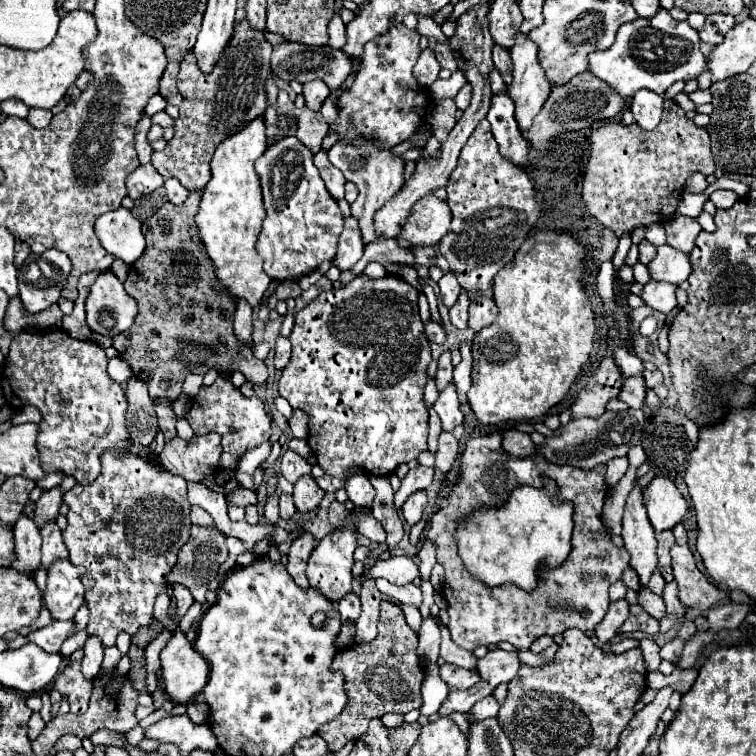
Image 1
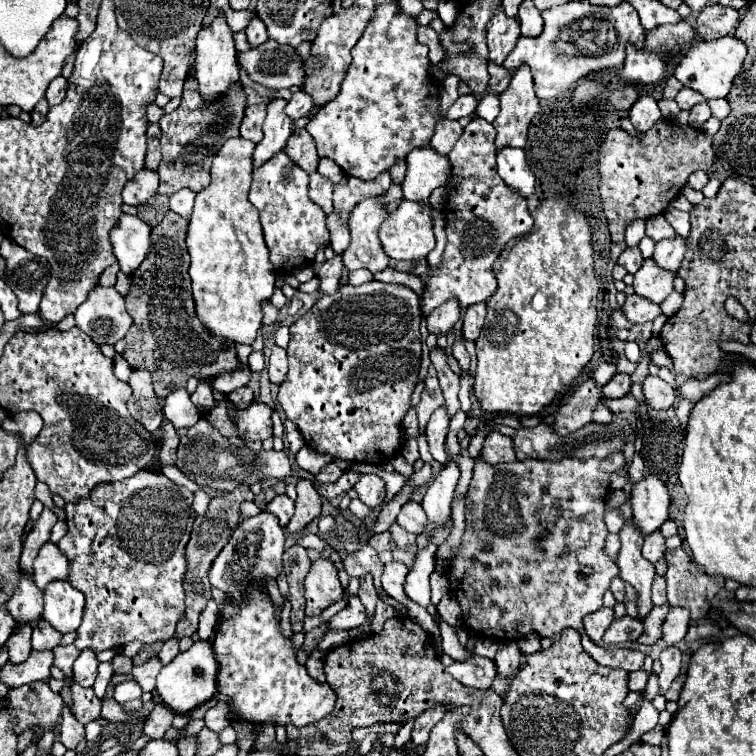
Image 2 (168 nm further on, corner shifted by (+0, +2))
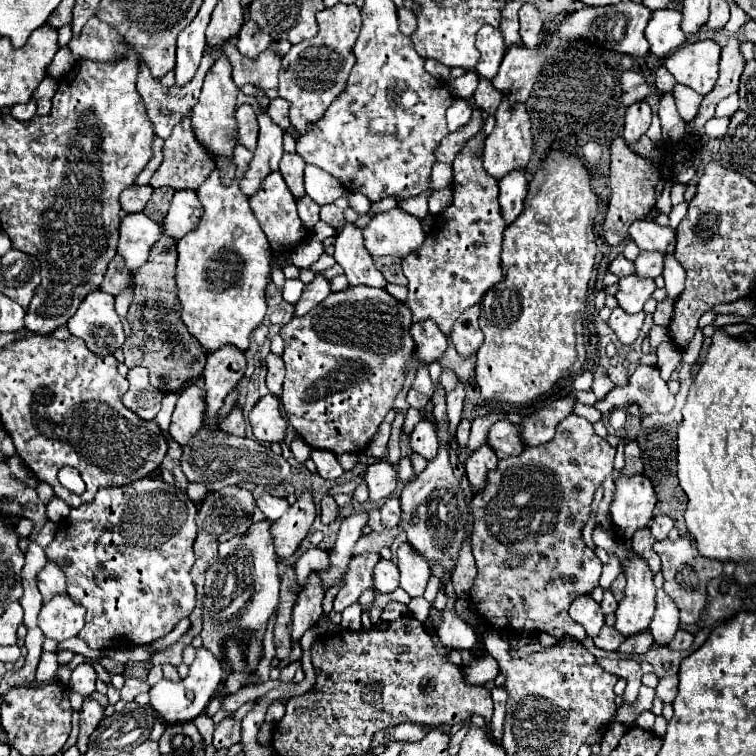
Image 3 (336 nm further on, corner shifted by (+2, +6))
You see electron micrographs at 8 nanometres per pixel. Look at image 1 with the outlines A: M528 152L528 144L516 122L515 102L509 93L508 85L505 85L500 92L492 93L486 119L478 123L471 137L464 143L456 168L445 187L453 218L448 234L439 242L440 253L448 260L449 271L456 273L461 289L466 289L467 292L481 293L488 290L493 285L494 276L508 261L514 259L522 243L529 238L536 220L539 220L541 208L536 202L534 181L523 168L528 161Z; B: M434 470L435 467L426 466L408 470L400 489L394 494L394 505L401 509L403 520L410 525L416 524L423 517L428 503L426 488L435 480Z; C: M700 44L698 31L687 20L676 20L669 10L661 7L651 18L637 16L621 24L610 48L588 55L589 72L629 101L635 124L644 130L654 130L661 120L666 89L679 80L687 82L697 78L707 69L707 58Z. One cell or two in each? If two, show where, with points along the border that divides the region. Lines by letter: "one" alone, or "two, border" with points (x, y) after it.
A: two, border (486, 118), (499, 151), (522, 167)
B: two, border (425, 490), (422, 488), (416, 489), (403, 502), (401, 508)
C: two, border (663, 96), (649, 89), (640, 88), (628, 100)

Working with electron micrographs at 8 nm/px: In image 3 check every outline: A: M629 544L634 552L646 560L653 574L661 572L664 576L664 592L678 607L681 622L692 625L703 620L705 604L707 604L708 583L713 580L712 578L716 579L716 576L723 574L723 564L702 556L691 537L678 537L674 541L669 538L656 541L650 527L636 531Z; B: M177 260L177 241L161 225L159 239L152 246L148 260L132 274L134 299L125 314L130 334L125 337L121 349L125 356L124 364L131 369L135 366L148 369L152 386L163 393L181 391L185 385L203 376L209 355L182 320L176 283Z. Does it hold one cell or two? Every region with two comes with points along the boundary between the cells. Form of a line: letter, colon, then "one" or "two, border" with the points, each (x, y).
A: two, border (656, 542), (652, 545), (652, 548), (659, 558), (661, 571)
B: one

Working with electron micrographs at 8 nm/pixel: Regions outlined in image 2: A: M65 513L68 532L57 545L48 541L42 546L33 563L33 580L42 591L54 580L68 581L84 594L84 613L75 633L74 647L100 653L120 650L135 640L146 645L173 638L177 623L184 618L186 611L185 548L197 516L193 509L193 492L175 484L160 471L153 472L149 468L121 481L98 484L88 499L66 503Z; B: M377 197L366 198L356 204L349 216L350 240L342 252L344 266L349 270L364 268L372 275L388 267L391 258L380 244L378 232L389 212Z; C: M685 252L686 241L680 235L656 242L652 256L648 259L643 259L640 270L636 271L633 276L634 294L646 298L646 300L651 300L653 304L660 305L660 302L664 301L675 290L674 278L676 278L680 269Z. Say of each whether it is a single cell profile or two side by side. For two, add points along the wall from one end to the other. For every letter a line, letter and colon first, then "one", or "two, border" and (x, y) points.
A: two, border (57, 545), (59, 551), (67, 559), (67, 580)
B: one
C: two, border (650, 257), (662, 268), (676, 274)

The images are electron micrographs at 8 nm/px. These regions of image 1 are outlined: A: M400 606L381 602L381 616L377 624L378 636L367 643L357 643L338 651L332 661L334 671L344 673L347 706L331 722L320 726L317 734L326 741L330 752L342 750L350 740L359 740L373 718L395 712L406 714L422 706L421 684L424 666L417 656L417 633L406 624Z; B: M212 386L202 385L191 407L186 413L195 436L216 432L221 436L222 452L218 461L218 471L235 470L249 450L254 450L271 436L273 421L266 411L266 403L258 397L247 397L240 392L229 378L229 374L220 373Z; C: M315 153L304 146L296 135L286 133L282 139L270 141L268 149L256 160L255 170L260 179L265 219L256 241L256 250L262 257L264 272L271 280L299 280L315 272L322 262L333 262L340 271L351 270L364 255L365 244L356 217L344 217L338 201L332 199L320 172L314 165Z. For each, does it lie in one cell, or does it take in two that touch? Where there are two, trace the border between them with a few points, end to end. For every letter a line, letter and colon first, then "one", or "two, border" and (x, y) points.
A: one
B: one
C: two, border (344, 217), (338, 239), (333, 261)

